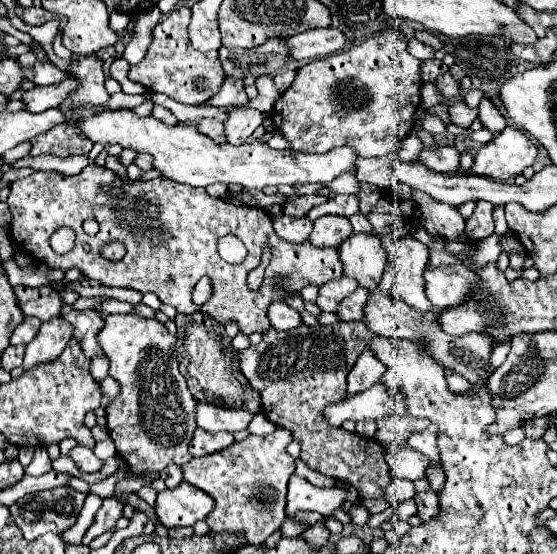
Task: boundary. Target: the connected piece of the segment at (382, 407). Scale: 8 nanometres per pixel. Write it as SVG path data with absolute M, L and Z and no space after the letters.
M384 383L374 385L372 389L358 393L350 399L326 407L324 417L330 425L340 427L342 421L380 421L386 415L406 415L408 407L404 405L402 395L388 395Z

